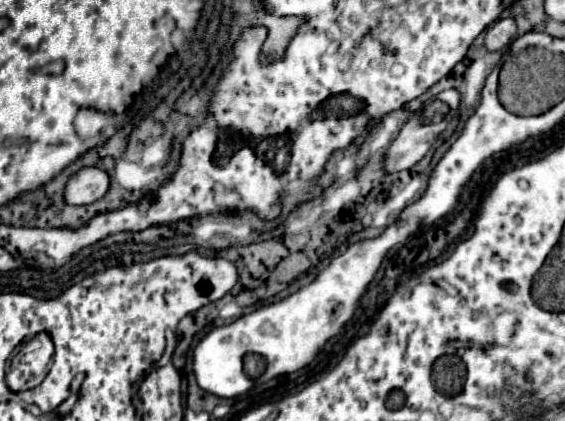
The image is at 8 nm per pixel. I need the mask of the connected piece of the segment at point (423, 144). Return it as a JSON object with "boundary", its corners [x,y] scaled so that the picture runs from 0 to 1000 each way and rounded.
{"boundary":[[[729,271],[687,352],[687,366],[680,375],[683,413],[722,404],[736,385],[743,385],[768,342],[768,333],[775,328],[775,318],[800,285],[800,276],[804,271],[793,271],[793,280],[782,285],[779,295],[743,295],[740,276]]]}

